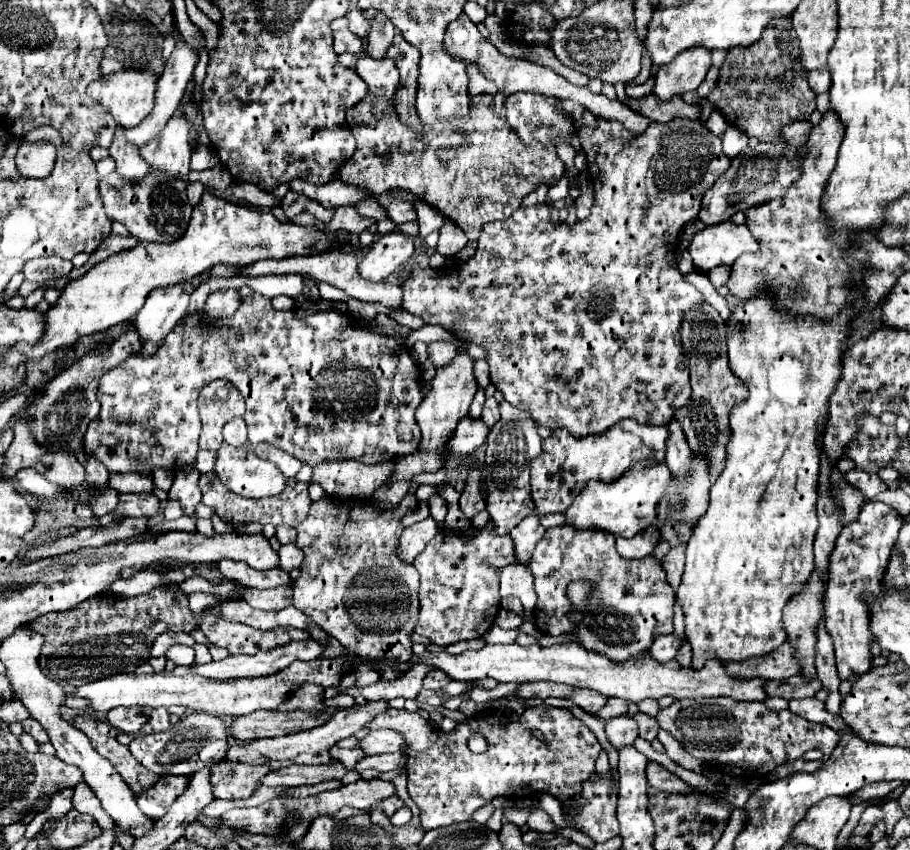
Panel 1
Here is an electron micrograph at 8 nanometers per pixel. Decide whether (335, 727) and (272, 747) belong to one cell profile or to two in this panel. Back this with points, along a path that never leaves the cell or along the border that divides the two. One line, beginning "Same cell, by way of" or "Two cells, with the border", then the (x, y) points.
Same cell, by way of (303, 741)

